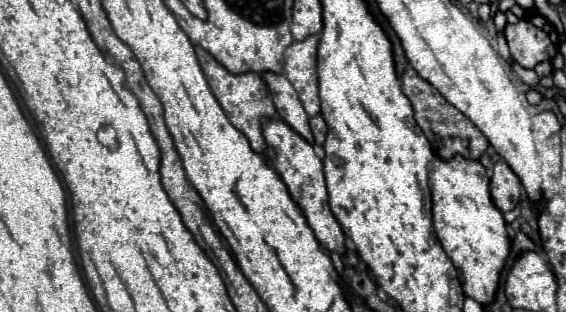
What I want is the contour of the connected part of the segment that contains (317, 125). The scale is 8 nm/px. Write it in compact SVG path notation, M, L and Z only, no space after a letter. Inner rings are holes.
M313 116L313 118L309 120L309 124L311 124L313 136L315 136L315 144L323 146L323 142L325 142L325 134L327 134L327 124L325 124L323 116Z

